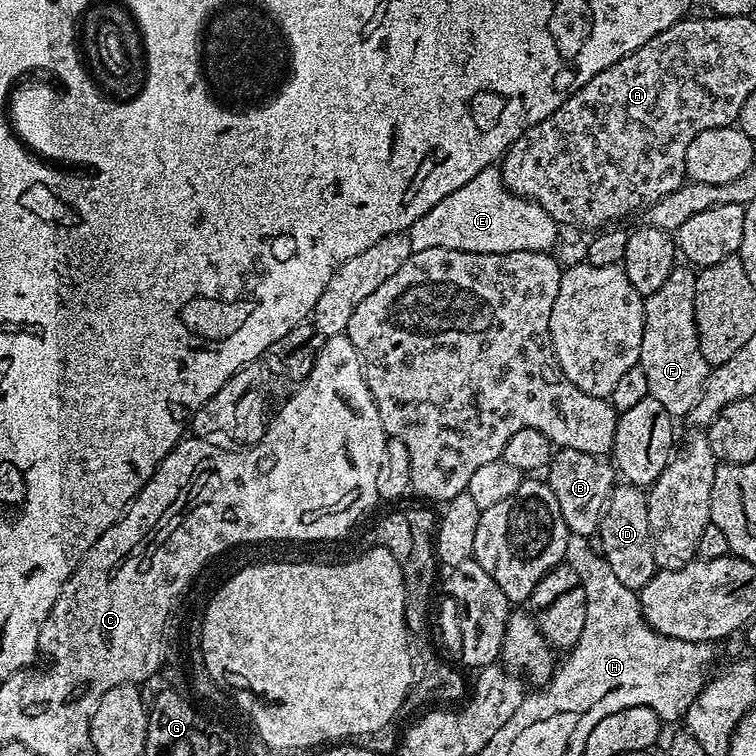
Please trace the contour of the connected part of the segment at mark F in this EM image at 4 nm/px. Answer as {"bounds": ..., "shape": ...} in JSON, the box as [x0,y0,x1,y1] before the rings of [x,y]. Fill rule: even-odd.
{"bounds":[638,266,710,418],"shape":[[[688,266],[673,268],[670,278],[644,302],[644,329],[638,367],[646,370],[648,394],[653,396],[674,418],[684,418],[702,394],[710,366],[702,358],[694,318],[696,272]]]}

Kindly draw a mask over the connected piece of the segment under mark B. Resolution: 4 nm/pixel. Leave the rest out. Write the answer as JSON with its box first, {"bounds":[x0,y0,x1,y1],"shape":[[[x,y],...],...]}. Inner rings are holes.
{"bounds":[546,448,617,538],"shape":[[[569,448],[553,451],[546,469],[546,483],[550,490],[554,490],[554,498],[558,498],[558,510],[562,510],[562,518],[569,533],[574,536],[592,538],[597,535],[600,519],[604,516],[617,480],[617,473],[607,459]]]}

